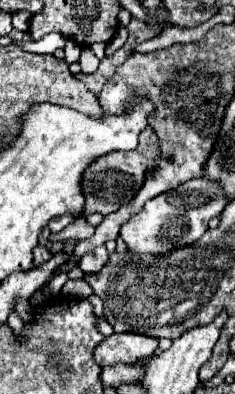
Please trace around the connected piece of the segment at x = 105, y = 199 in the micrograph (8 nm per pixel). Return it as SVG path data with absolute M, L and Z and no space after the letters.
M147 127L147 129L143 129L143 133L139 133L139 145L135 151L115 151L115 153L95 159L89 165L87 173L83 173L83 195L85 195L83 217L91 215L91 213L109 215L109 213L117 211L119 207L123 207L125 203L129 203L133 199L133 195L141 189L141 185L145 181L145 171L151 169L151 165L155 163L157 157L159 157L159 141L157 141L157 135L153 133L153 129Z

